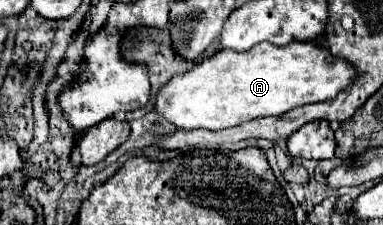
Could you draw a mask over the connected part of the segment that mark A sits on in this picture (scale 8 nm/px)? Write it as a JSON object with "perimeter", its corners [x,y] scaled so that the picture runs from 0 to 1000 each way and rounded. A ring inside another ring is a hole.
{"perimeter":[[[679,187],[648,231],[611,231],[585,213],[548,258],[527,258],[507,302],[449,338],[407,427],[407,498],[423,507],[444,551],[470,578],[590,578],[621,560],[632,542],[653,542],[663,524],[689,516],[736,516],[752,489],[815,453],[846,453],[851,436],[872,436],[883,400],[903,391],[924,347],[924,302],[893,267],[872,258],[856,213],[841,213],[820,187],[762,187],[752,204],[715,204],[705,187]]]}

